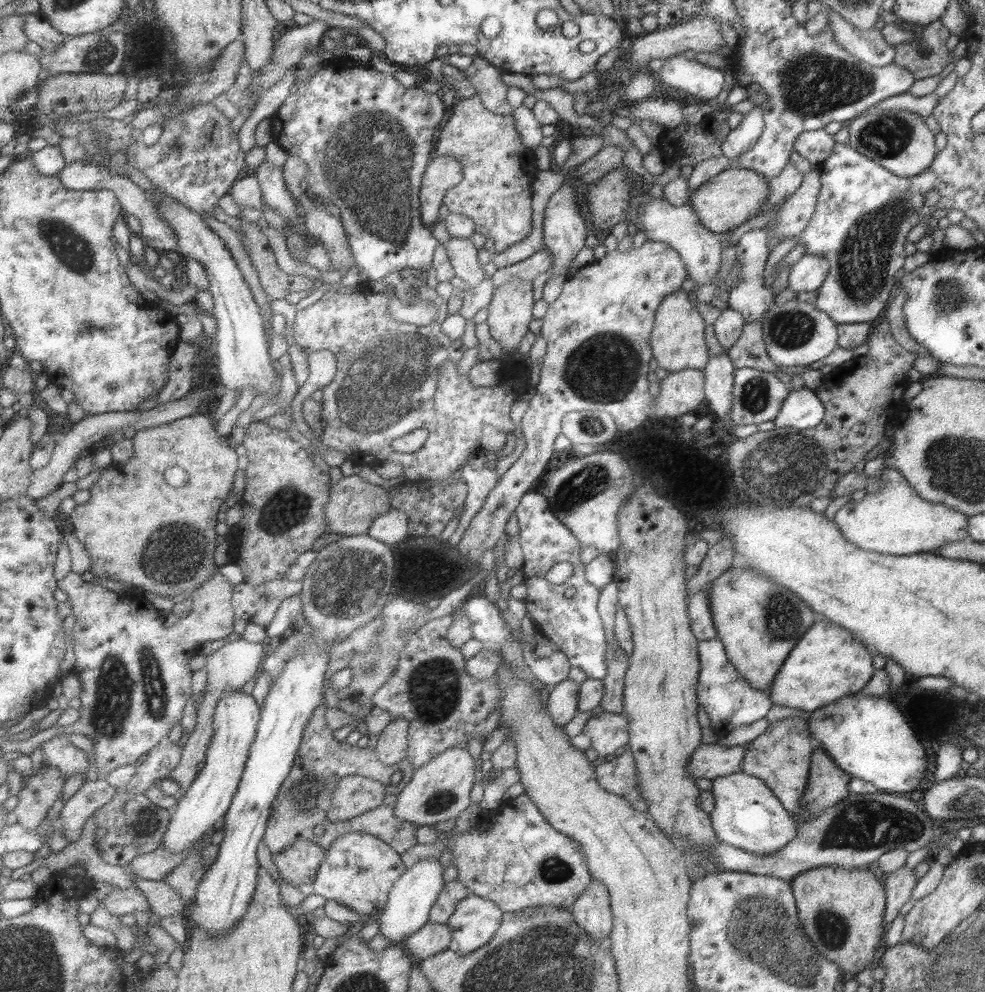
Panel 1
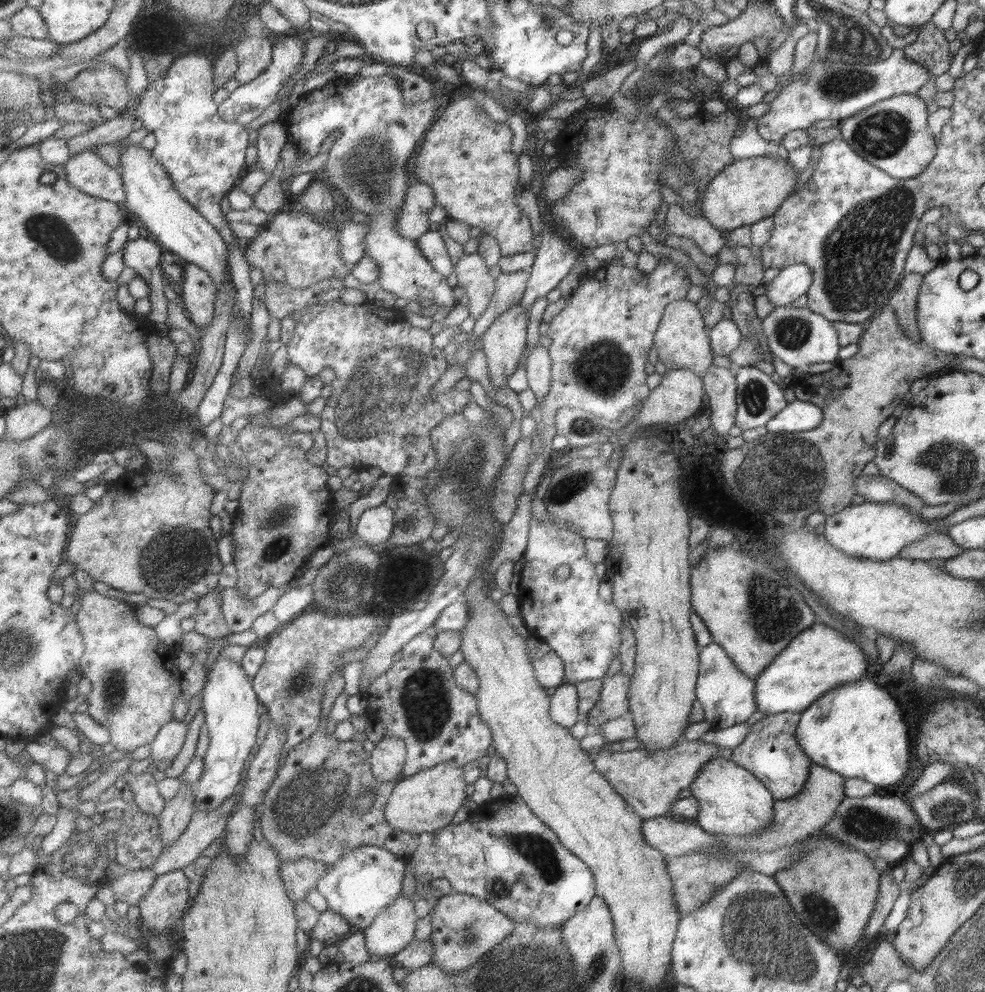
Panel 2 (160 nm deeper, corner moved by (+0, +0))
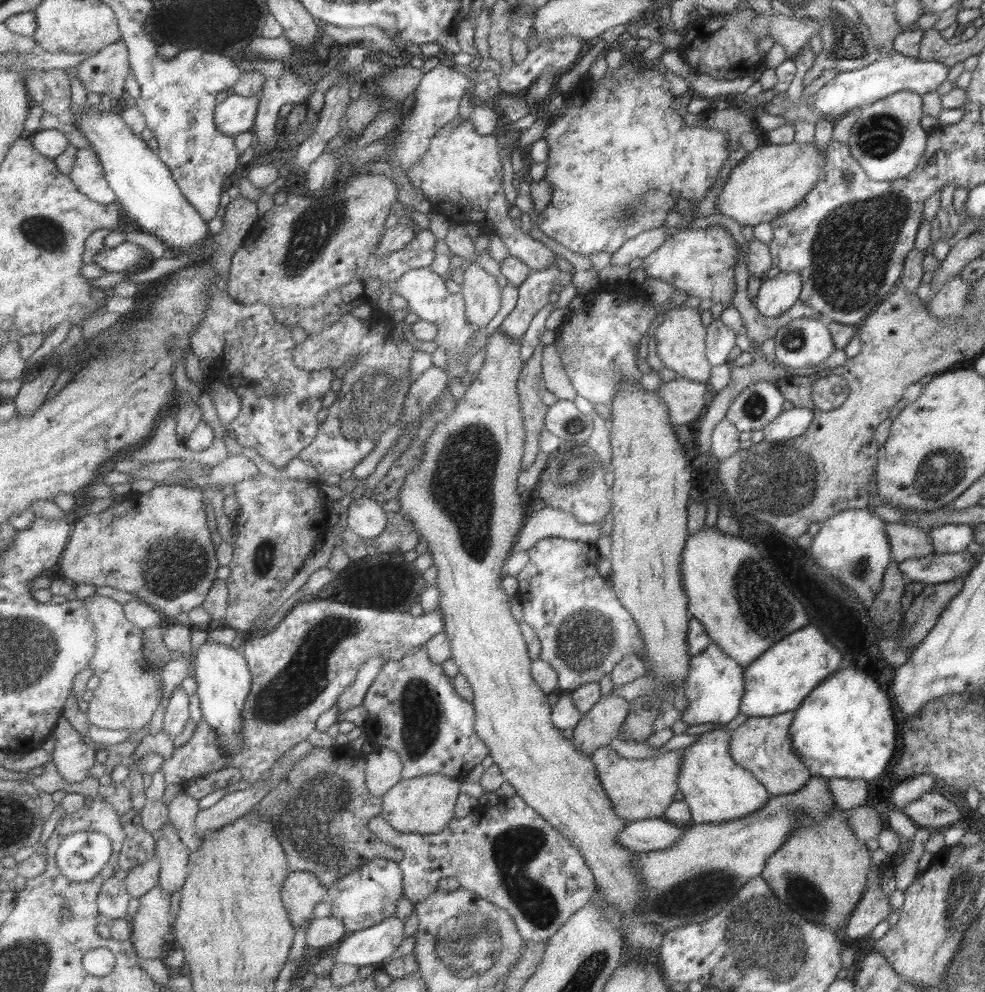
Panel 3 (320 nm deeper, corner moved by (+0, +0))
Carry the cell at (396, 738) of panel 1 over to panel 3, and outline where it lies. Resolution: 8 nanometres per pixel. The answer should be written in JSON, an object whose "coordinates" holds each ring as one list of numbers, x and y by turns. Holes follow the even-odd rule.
{"coordinates":[[381,748,366,757,364,781,371,796,382,797,402,779,402,764,399,755]]}

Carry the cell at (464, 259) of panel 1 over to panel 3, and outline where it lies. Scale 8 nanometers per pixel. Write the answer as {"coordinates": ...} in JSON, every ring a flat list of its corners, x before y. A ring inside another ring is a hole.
{"coordinates":[[475,262,463,270,459,296,464,302,466,322,474,328,487,326,500,307,500,290,495,276]]}

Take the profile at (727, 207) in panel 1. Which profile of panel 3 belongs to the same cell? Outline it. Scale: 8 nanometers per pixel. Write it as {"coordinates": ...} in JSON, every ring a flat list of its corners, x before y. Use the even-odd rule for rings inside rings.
{"coordinates":[[814,141,805,146,797,142,758,146,753,152,748,152,729,173,716,202,717,213,732,218,739,226,771,222,802,202,803,197,816,186,823,165,825,158]]}

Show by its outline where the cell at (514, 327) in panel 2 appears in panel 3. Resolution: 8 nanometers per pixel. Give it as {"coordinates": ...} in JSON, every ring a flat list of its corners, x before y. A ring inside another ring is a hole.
{"coordinates":[[496,330,491,336,489,336,487,344,485,345,485,355,478,370,478,375,469,384,468,388,464,392,462,399,456,400,453,410,445,416,445,418,438,422,428,434,426,442,422,444,420,450,420,459,410,468,410,471,405,475,398,492,398,505,399,512,412,524,412,528,418,534,419,540,423,540,427,544,426,552,431,556,432,565,435,566,437,576,435,576,435,589,439,591,439,602,437,602,437,611,441,611,441,621,443,621,442,632,447,635,449,643,451,643,451,658,450,660,455,662,458,667,458,673,462,674,468,685,471,687,473,693,472,705,474,708,474,732,485,743,488,748,488,755,491,756,492,762,495,763,502,774,505,782,508,782,516,791,516,795,521,797,540,817,543,817,545,821,552,824,561,834,564,834,572,845,575,845,587,864,587,868,590,869,594,876,594,882,600,893,605,897,607,902,615,905,618,911,622,914,622,921,624,925,620,931,623,934,623,939,626,944,626,953,629,956,645,955,656,958,658,946,660,945,662,934,659,932,654,924,643,922,638,916,638,904,642,899,642,886,640,886,640,878,638,874,634,872,633,860,637,854,631,852,627,848,623,848,614,836,627,824,626,820,621,820,612,811,612,802,608,800,608,796,603,792,599,779,596,777,596,770,592,760,587,754,583,754,574,748,572,742,569,739,563,737,562,732,555,729,551,725,550,713,551,706,547,701,547,695,543,694,543,691,535,684,535,681,530,675,531,661,527,655,526,644,521,636,521,632,518,628,518,624,513,619,509,608,509,598,505,594,501,587,501,580,503,579,503,572,501,566,503,566,505,560,509,556,510,550,514,546,516,536,522,527,522,523,525,521,525,498,515,491,517,488,520,464,522,454,524,453,524,438,525,427,523,422,523,413,520,409,520,400,518,395,518,389,516,388,517,380,523,366,521,358,519,358,519,340,511,340,508,336,505,336,499,330]]}

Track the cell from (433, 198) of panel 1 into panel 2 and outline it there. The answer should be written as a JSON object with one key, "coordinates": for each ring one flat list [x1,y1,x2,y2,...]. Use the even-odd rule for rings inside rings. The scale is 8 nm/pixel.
{"coordinates":[[415,183,407,187,402,205,396,214,395,231,405,239,415,241,429,231,427,215,434,206,429,185]]}

